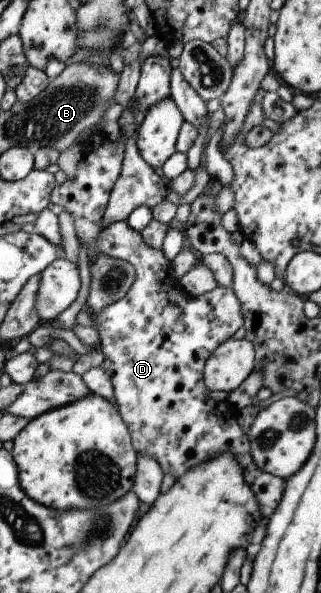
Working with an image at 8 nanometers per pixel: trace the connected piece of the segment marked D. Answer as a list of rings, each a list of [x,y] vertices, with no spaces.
[[[122,134],[117,144],[105,138],[96,151],[89,150],[81,156],[72,180],[55,185],[50,192],[50,202],[55,205],[55,209],[65,209],[74,218],[75,234],[78,242],[87,247],[89,263],[97,253],[105,253],[114,259],[127,261],[134,268],[133,284],[130,284],[124,297],[91,315],[91,321],[97,322],[96,331],[100,340],[96,350],[100,350],[105,356],[99,367],[105,369],[109,375],[116,409],[129,431],[137,455],[152,456],[162,468],[163,474],[171,473],[176,479],[208,456],[221,451],[231,451],[242,468],[246,483],[251,484],[257,471],[250,457],[248,438],[242,434],[237,424],[239,408],[227,400],[214,401],[208,398],[202,379],[202,368],[207,357],[219,343],[229,339],[237,328],[243,326],[240,304],[232,288],[216,286],[198,297],[192,297],[181,288],[179,280],[173,277],[171,261],[164,257],[160,249],[149,248],[139,236],[139,232],[131,229],[124,221],[112,223],[105,229],[100,226],[110,190],[120,175],[125,141]]]

